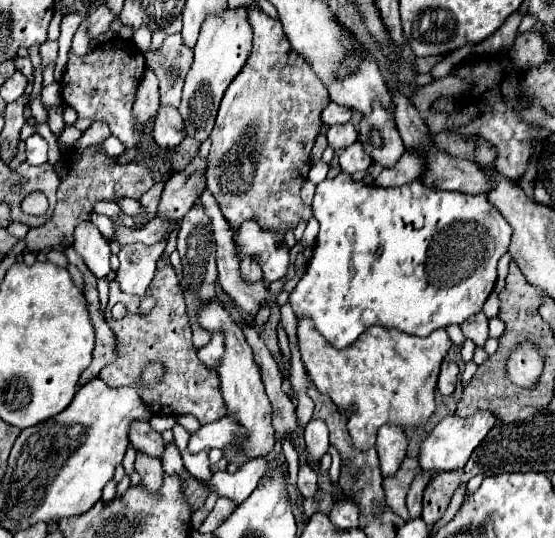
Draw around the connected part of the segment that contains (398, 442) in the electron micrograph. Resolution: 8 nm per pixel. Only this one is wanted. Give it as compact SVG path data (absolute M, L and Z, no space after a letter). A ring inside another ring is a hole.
M383 424L377 432L377 452L381 462L381 474L395 476L407 450L407 436L393 424Z

